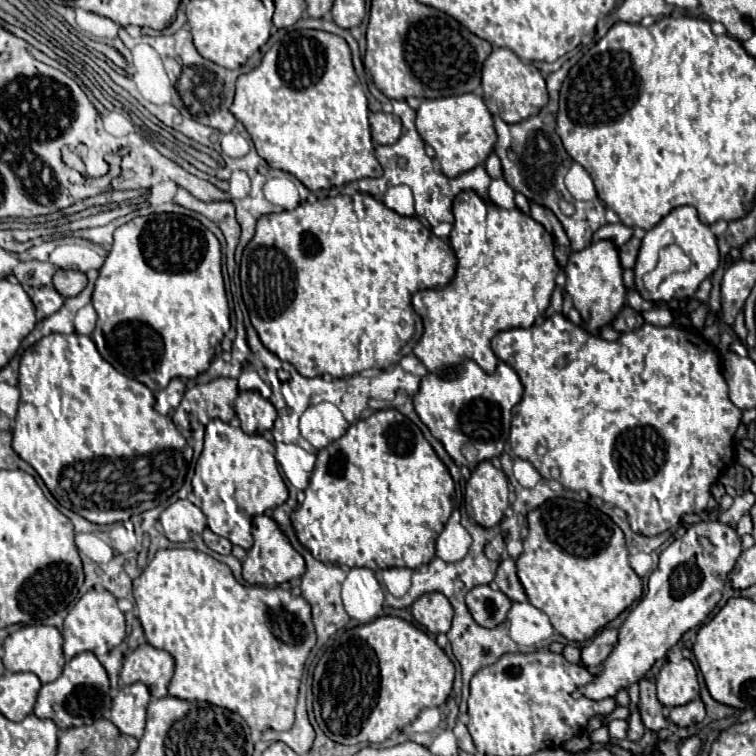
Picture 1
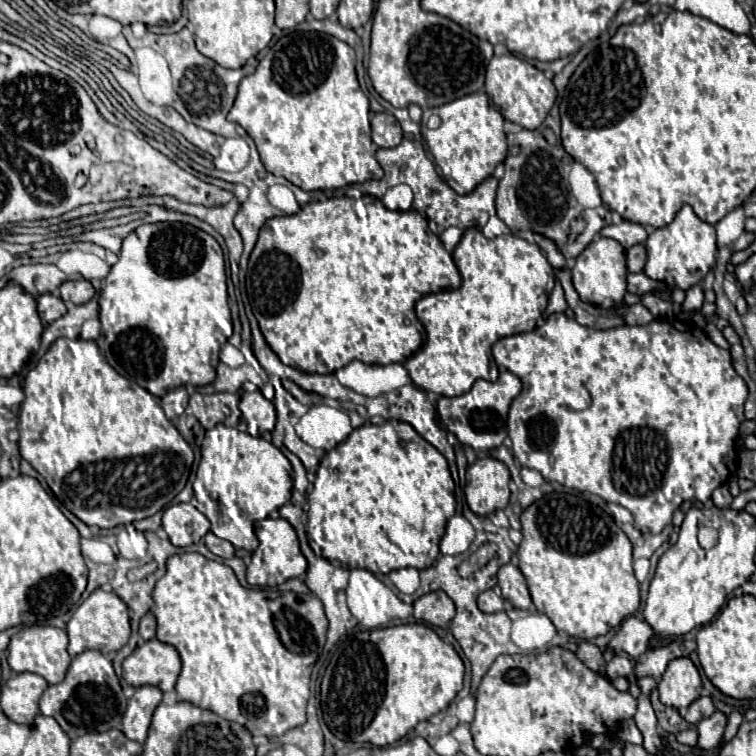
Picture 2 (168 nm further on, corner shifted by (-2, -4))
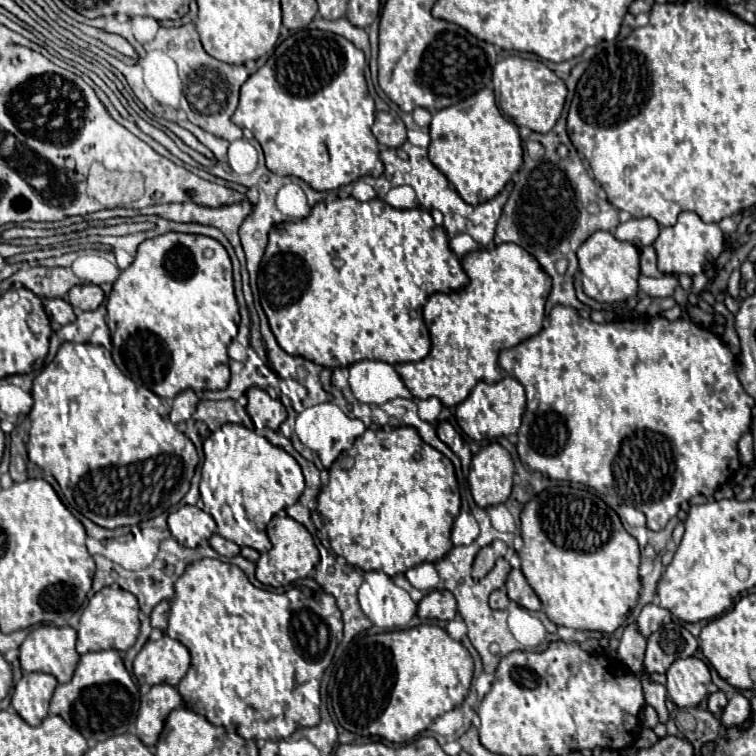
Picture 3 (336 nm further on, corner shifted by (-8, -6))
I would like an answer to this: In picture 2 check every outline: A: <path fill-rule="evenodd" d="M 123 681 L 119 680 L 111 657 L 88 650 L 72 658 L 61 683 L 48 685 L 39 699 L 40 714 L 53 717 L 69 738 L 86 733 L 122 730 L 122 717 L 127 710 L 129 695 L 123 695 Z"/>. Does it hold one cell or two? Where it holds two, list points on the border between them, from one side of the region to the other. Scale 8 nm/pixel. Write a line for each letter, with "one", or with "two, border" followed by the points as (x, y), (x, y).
A: one

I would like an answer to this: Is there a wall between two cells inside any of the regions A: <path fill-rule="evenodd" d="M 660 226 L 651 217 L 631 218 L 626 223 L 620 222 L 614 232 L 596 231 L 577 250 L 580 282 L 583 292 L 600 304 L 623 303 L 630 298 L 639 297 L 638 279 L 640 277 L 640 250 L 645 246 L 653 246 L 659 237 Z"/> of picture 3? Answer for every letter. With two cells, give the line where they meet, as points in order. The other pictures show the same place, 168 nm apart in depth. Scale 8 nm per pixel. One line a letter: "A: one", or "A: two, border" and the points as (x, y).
A: two, border (613, 233), (619, 240), (631, 242), (640, 249)

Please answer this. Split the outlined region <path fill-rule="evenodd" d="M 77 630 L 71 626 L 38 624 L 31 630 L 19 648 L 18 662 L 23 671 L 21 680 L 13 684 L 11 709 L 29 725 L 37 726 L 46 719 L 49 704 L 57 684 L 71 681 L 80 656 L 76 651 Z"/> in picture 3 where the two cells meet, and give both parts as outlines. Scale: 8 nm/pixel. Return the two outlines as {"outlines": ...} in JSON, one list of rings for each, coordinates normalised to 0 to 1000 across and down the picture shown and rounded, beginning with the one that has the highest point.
{"outlines":[[[[50,825],[41,833],[25,857],[24,876],[30,889],[53,889],[70,893],[77,905],[94,901],[106,868],[101,861],[102,833],[94,828]]],[[[30,889],[29,893],[28,899],[17,905],[15,938],[38,959],[49,960],[66,946],[66,925],[77,902],[62,890]]]]}

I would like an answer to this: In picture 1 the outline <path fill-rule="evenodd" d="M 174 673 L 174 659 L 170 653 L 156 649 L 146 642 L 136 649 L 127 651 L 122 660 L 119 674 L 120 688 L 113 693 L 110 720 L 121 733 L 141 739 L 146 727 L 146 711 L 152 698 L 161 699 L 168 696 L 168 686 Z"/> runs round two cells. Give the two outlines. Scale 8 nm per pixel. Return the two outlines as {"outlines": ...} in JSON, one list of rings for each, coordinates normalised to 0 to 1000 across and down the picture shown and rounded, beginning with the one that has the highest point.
{"outlines":[[[[192,849],[165,864],[156,898],[164,907],[190,903],[201,923],[213,925],[222,921],[229,890],[230,872],[226,865]]],[[[190,903],[160,906],[149,917],[146,952],[160,970],[187,978],[193,962],[194,934],[201,919]]]]}

